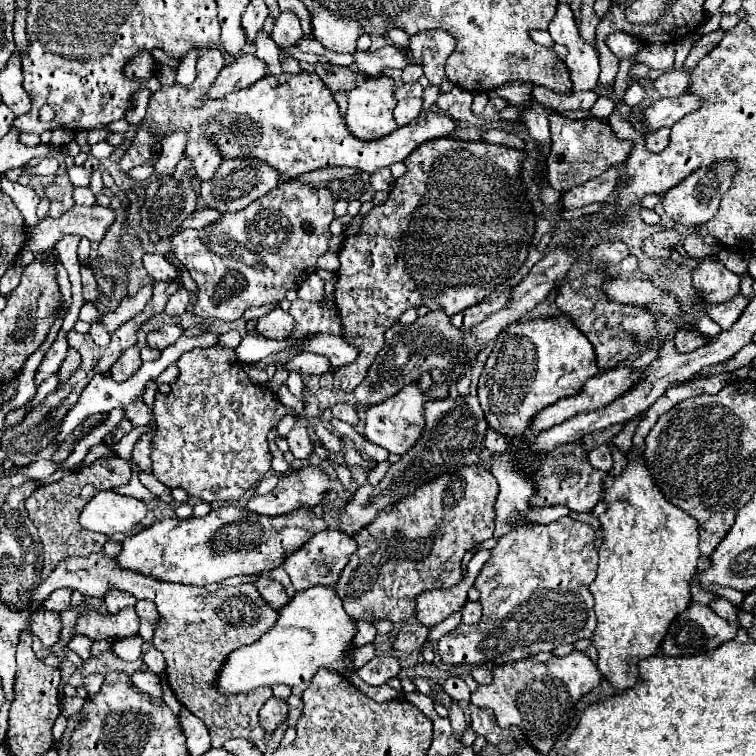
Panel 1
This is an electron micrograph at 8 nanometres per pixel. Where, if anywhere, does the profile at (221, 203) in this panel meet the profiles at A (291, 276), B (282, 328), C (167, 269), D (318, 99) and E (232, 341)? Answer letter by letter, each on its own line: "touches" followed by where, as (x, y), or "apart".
A: touches (252, 201)
B: apart
C: apart
D: touches (259, 161)
E: apart

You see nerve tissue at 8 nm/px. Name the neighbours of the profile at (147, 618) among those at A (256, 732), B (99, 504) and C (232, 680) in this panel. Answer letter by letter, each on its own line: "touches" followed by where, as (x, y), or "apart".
A: touches (153, 603)
B: apart
C: apart

